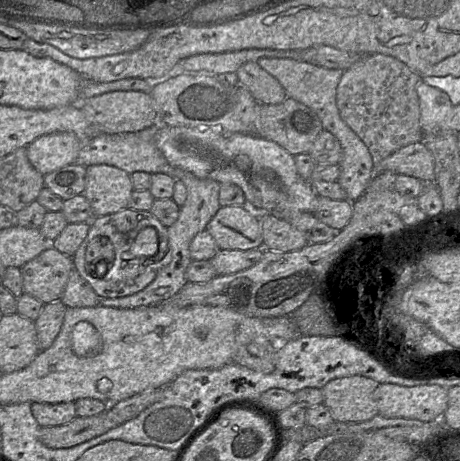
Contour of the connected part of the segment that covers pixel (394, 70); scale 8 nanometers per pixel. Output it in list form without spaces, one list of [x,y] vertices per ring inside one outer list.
[[[382,54],[363,55],[350,68],[344,70],[337,87],[337,107],[344,122],[367,146],[373,162],[373,177],[379,172],[379,163],[398,149],[423,139],[420,125],[420,106],[417,84],[421,75],[403,62]]]

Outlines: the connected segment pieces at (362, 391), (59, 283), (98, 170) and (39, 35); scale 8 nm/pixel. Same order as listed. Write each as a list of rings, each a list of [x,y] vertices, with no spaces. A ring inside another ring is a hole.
[[[366,376],[335,378],[323,388],[324,404],[335,421],[364,422],[379,414],[374,391],[379,383]]]
[[[49,245],[20,270],[23,292],[47,304],[61,301],[74,264],[72,257]]]
[[[99,164],[86,167],[83,195],[95,217],[114,214],[127,207],[134,191],[131,174],[115,166]]]
[[[4,19],[2,23],[21,31],[28,39],[32,39],[41,44],[52,45],[64,54],[77,59],[104,57],[132,52],[140,48],[151,33],[151,31],[147,30],[80,30],[69,27],[54,27],[34,22],[12,21],[9,19]]]

